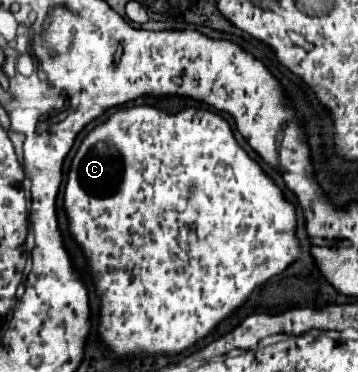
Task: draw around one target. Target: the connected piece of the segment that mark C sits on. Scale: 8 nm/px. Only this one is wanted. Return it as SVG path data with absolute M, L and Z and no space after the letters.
M132 107L116 111L106 123L98 125L88 137L82 141L78 153L72 159L68 183L64 191L64 207L68 211L68 229L72 237L82 247L88 267L96 285L96 293L102 301L100 315L100 341L104 347L114 351L116 355L128 355L136 351L144 353L180 353L192 347L196 341L206 337L220 321L224 321L232 311L262 283L270 277L282 273L298 255L298 241L294 235L296 229L296 213L294 205L288 203L282 191L274 185L270 177L266 177L256 161L248 157L248 153L234 141L230 125L208 109L186 107L184 111L170 113L160 107Z

